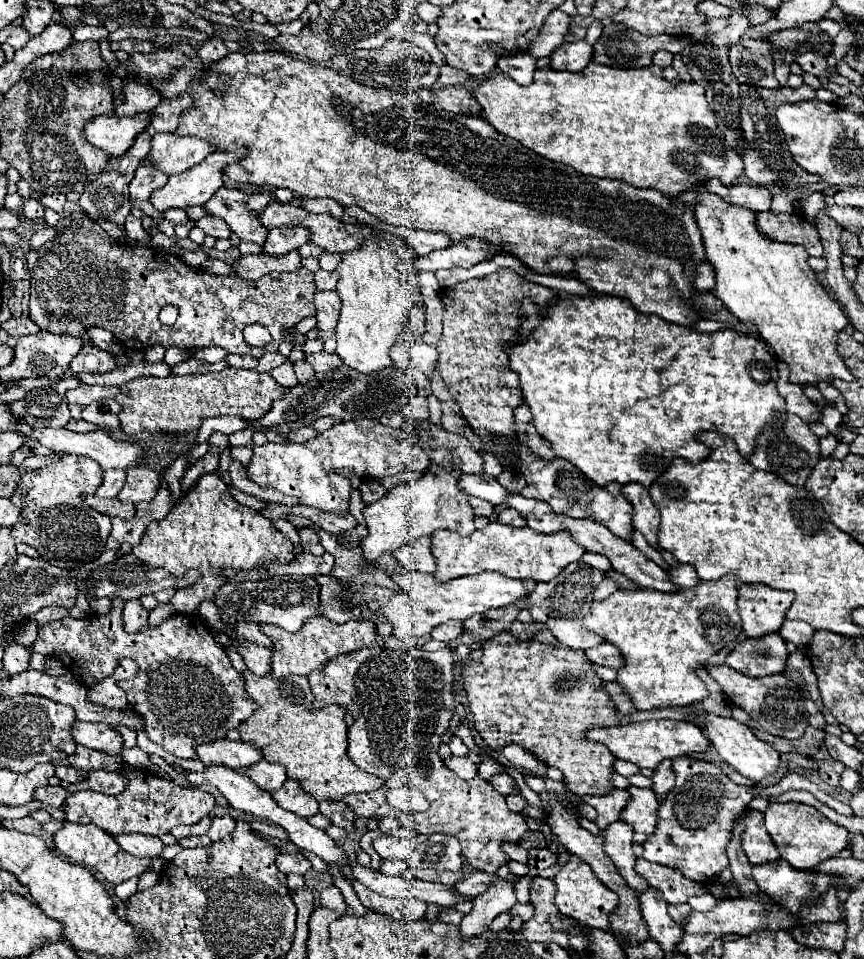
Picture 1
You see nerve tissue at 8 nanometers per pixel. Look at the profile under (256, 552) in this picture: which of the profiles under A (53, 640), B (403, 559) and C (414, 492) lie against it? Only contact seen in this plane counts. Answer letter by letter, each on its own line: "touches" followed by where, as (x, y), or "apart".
A: touches (184, 613)
B: apart
C: apart

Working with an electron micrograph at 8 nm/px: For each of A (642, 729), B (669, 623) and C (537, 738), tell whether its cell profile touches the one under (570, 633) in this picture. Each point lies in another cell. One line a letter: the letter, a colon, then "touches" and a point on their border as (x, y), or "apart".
A: apart
B: touches (593, 631)
C: touches (571, 646)

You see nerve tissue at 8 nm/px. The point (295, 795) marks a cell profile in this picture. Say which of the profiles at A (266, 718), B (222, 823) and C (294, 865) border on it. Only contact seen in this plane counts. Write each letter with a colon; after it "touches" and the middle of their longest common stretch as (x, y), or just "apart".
A: touches (303, 789)
B: apart
C: apart

